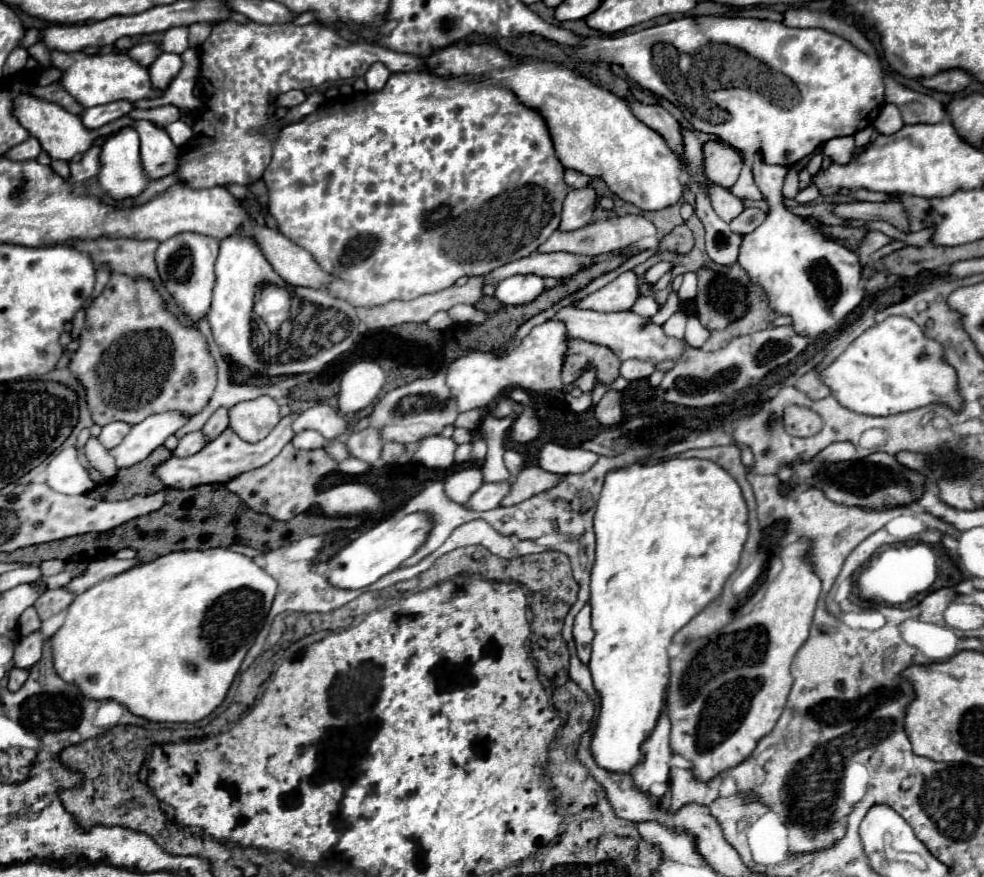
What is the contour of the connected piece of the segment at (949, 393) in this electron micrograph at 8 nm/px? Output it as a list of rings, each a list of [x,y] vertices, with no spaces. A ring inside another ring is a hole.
[[[888,317],[866,329],[822,371],[822,379],[844,407],[870,417],[898,415],[932,403],[948,405],[952,411],[960,411],[964,405],[956,369],[946,361],[946,347],[926,337],[908,317]]]

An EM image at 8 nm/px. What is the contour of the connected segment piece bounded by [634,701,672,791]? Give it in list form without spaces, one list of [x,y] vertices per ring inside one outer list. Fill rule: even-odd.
[[[664,701],[662,713],[656,721],[656,727],[642,743],[642,755],[644,759],[634,767],[634,781],[640,791],[650,791],[654,783],[666,783],[670,761],[672,761],[672,749],[670,749],[670,719],[668,719],[668,707]]]

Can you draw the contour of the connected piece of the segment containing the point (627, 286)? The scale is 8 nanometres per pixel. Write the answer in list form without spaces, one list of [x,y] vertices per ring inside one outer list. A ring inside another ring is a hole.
[[[626,271],[590,297],[578,301],[578,305],[596,311],[624,311],[634,305],[638,295],[640,293],[636,287],[636,275],[632,271]]]

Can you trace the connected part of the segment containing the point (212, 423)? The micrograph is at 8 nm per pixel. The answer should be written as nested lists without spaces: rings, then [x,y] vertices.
[[[220,407],[220,409],[206,421],[206,425],[204,425],[202,431],[206,431],[208,441],[214,439],[214,435],[220,435],[220,433],[228,427],[228,423],[230,423],[230,421],[228,421],[228,411],[230,411],[230,409]]]

